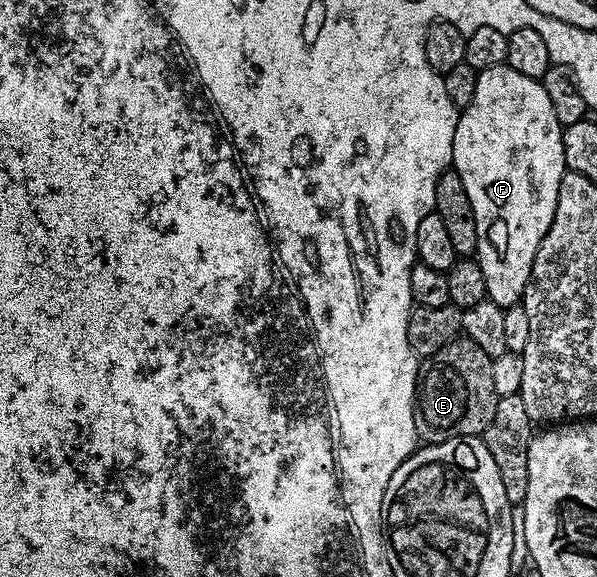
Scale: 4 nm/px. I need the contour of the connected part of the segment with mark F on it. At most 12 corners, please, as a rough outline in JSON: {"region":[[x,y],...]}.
{"region":[[481,70],[452,169],[486,296],[521,302],[568,172],[541,80]]}

